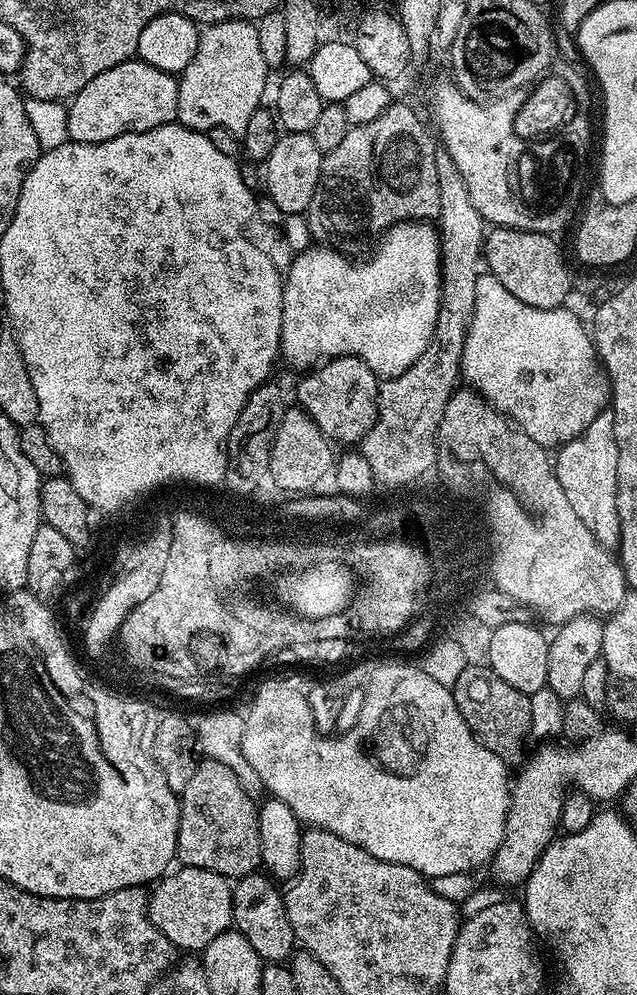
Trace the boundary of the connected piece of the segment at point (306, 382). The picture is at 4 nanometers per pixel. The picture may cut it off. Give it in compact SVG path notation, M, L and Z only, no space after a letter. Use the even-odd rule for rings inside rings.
M339 356L333 360L324 361L323 364L301 376L304 377L296 384L295 403L308 412L310 418L314 418L314 422L318 422L318 430L322 430L322 434L327 436L329 441L337 445L344 444L340 446L359 445L361 438L374 426L378 414L381 381L372 373L370 366L366 366L366 362L356 356Z

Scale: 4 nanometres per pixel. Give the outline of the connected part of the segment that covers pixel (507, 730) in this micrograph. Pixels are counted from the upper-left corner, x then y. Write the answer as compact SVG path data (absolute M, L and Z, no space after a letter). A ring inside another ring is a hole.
M472 663L462 670L451 689L454 702L462 718L466 718L466 726L470 726L472 733L491 752L498 754L498 758L504 764L519 765L525 759L524 743L530 740L532 730L531 695L522 690L514 690L510 682L502 682L502 678L498 678L498 674L494 674L492 668Z

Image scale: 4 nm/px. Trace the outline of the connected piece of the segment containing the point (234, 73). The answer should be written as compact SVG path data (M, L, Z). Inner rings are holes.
M223 20L209 24L200 33L198 50L190 66L178 76L178 110L176 120L185 128L205 134L215 128L236 138L243 137L250 118L262 107L264 87L270 69L258 46L255 23L247 20Z

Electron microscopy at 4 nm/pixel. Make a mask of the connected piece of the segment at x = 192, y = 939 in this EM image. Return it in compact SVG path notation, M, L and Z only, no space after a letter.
M180 866L169 871L151 889L148 917L152 925L172 943L173 949L200 954L206 946L210 946L210 942L214 942L214 938L218 938L218 934L233 927L232 889L227 876Z

